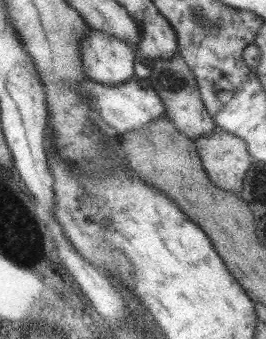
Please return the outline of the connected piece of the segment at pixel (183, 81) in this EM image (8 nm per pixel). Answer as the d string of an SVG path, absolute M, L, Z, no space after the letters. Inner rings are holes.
M174 54L170 60L158 58L148 64L151 74L146 80L154 87L154 92L158 94L158 98L162 99L165 116L172 121L176 130L192 141L200 138L200 136L210 134L216 127L216 124L204 108L196 80L188 69L188 65L184 62L184 59L179 54Z

